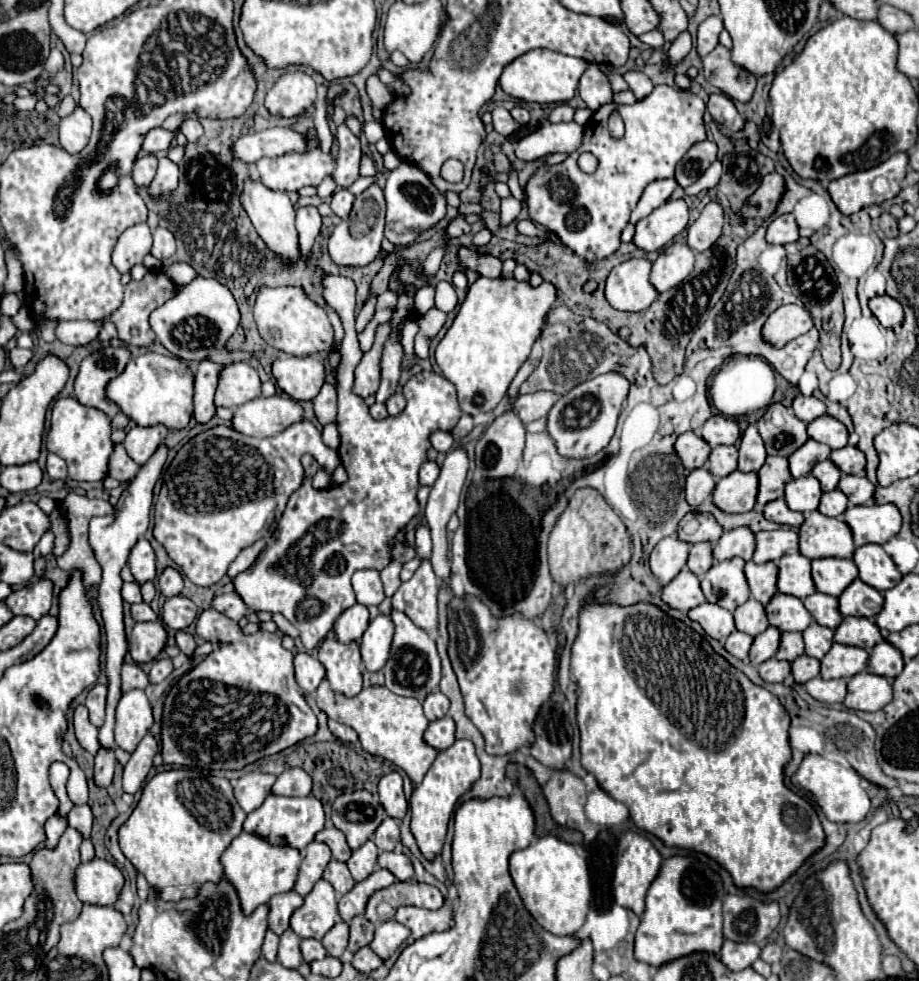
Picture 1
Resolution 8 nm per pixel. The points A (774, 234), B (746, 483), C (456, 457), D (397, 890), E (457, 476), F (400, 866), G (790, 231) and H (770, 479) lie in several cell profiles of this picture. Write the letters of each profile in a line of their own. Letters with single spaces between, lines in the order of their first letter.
A G
B
C E
D
F
H

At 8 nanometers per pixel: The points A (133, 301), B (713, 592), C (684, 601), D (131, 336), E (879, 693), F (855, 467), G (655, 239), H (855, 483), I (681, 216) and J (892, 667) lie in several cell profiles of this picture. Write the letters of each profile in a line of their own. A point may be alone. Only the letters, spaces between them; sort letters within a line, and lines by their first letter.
A D
B
C
E
F
G I
H
J

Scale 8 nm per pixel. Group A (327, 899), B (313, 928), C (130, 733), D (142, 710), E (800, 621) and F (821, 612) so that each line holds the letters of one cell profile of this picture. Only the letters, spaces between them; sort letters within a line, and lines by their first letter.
A B
C D
E
F

